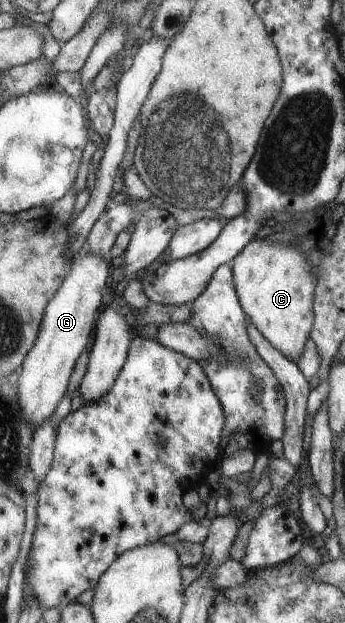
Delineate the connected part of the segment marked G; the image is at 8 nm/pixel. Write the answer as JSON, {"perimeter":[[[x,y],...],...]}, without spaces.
{"perimeter":[[[93,252],[85,254],[82,258],[75,258],[65,283],[46,309],[40,335],[22,365],[21,377],[17,384],[20,389],[21,407],[24,408],[25,417],[35,430],[52,416],[61,398],[67,395],[69,380],[76,365],[89,348],[89,340],[96,325],[97,310],[101,306],[105,292],[103,288],[112,283],[114,265],[115,263],[110,262],[107,257]]]}

